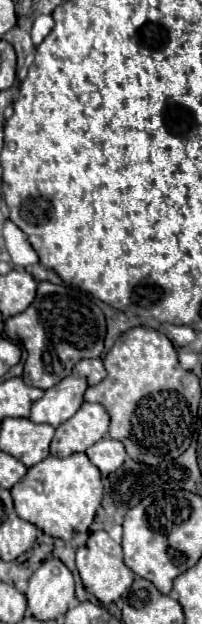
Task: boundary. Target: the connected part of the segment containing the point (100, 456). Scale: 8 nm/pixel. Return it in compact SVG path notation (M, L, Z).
M104 437L98 443L94 443L86 451L86 455L100 469L102 475L108 475L108 473L114 473L116 469L122 467L122 463L126 459L126 449L120 441L112 439L112 437Z

